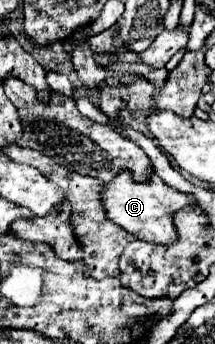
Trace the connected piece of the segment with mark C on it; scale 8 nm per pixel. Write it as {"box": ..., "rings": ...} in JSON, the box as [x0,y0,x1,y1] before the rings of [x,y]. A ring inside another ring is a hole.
{"box":[101,172,195,246],"rings":[[[119,172],[115,176],[115,180],[105,182],[101,200],[103,200],[103,208],[107,212],[107,218],[113,220],[117,226],[121,226],[123,230],[127,230],[129,234],[133,234],[139,240],[165,244],[165,246],[169,246],[171,242],[177,240],[177,230],[173,226],[171,214],[175,210],[195,202],[193,196],[177,192],[175,188],[167,186],[159,176],[149,178],[145,182],[135,182],[135,180],[131,180],[129,172]]]}

